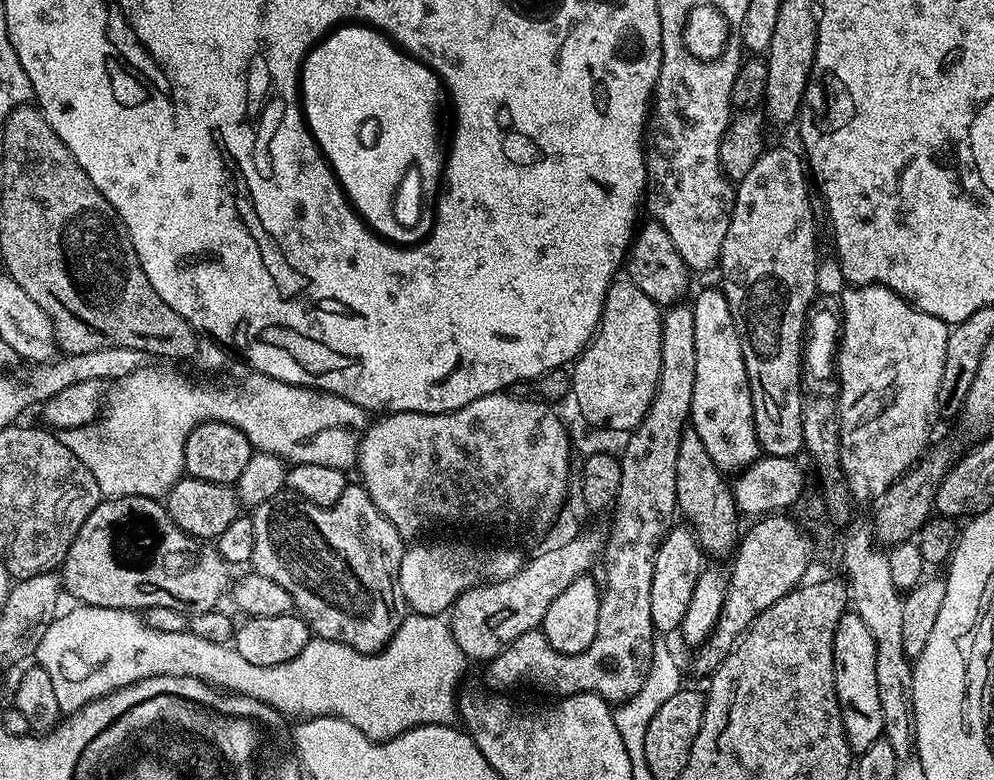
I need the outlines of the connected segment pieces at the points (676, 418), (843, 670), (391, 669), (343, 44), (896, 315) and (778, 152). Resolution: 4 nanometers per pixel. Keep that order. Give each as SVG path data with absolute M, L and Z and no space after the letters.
M687 303L671 305L663 313L662 322L662 370L658 374L658 386L650 402L646 418L627 437L624 456L619 457L622 466L622 486L618 486L618 498L612 516L612 533L606 536L602 553L604 580L598 610L598 634L594 642L582 654L562 654L550 646L543 630L533 630L514 638L510 646L501 650L493 660L487 661L488 680L496 690L512 690L515 684L533 684L544 692L556 692L557 697L573 696L579 692L593 692L609 705L619 706L634 698L646 682L652 665L652 646L657 635L650 618L650 582L654 582L654 558L669 528L673 527L672 515L677 515L676 471L678 470L678 442L680 433L689 427L694 398L694 369L698 353L694 350L694 314Z
M855 610L845 611L838 622L838 630L834 630L834 678L848 744L856 754L870 750L870 746L874 746L874 742L881 740L884 734L882 702L878 698L878 674L874 672L875 662L874 634L870 634L866 622L862 622Z
M80 604L79 606L72 607L76 608L70 609L65 616L64 613L57 615L51 626L46 630L46 634L42 634L42 642L38 646L34 657L35 663L39 667L44 668L46 674L50 674L50 682L54 682L54 694L58 694L58 706L61 713L64 714L76 712L82 706L86 706L91 700L97 700L100 696L105 696L115 688L125 688L142 678L150 678L151 676L194 676L199 680L207 681L208 684L221 690L229 690L234 694L239 694L241 697L250 696L258 702L270 705L281 714L287 714L289 717L291 717L290 715L296 716L295 718L337 716L346 722L350 722L350 726L358 726L358 730L362 730L362 734L366 734L372 740L389 740L406 730L417 728L423 724L452 724L458 716L458 693L462 688L460 679L464 676L466 658L462 654L458 642L454 642L454 634L450 630L448 621L444 616L405 615L404 620L400 623L400 629L394 634L394 638L390 638L388 645L380 652L359 652L342 642L330 642L329 640L312 638L309 639L306 646L302 646L302 654L298 654L298 658L290 658L290 662L278 662L278 666L257 666L255 662L249 662L247 658L242 658L242 654L238 654L238 650L231 643L210 642L207 638L198 638L198 634L194 634L190 630L183 632L156 630L148 625L147 619L143 615L127 608L114 610L113 608L90 606L89 604Z
M364 16L332 20L320 32L320 43L305 56L300 70L304 119L316 144L356 213L377 236L397 246L419 244L431 232L436 218L438 189L442 184L440 92L442 96L439 76L393 43L388 28L380 28L380 24L364 20Z
M861 284L859 286L845 287L842 293L844 300L844 320L842 316L842 331L840 333L840 350L838 353L838 367L840 369L840 469L844 472L844 479L848 491L853 497L860 500L879 501L884 492L892 483L913 464L921 459L926 445L929 443L928 435L932 432L932 419L937 419L938 386L942 382L942 366L946 366L946 342L948 341L949 325L943 320L934 318L930 314L918 311L915 306L903 300L894 290L881 284Z
M767 147L750 172L735 185L734 199L730 205L732 217L726 238L722 238L722 254L718 265L719 283L726 294L726 302L730 302L730 314L734 314L742 342L742 358L746 362L746 374L750 382L758 442L767 455L787 457L795 457L796 451L799 453L804 446L804 394L800 391L802 349L806 339L806 321L810 316L808 307L812 299L818 296L816 216L812 213L812 200L808 197L806 164L801 153L797 149L796 152L792 148Z

